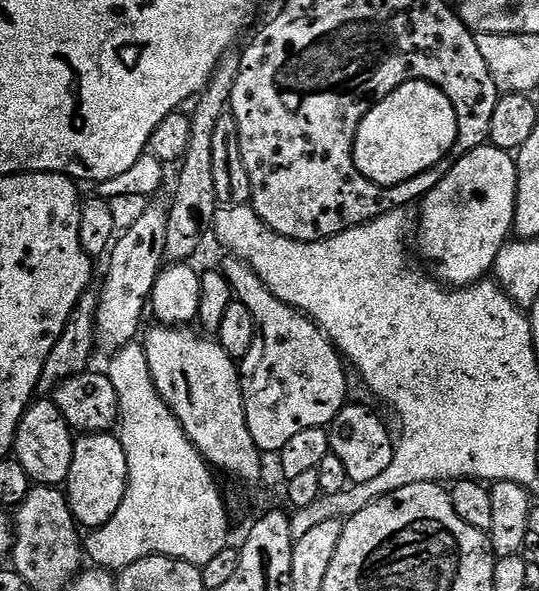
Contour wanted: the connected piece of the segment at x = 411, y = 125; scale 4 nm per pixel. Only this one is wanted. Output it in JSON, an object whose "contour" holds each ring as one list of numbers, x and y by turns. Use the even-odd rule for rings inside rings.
{"contour":[[426,80,407,82,403,86,399,86,399,90,395,90,383,106,372,108,371,114,365,115,361,137,362,139,357,140,357,164,359,164,359,168,376,184,381,184,383,180,386,189,397,188,400,184,405,184,408,180,413,180,416,176,431,171,448,152,452,153,456,149,457,115,455,114,453,99,441,88,427,83],[371,136,377,136,373,140,374,145,368,144,368,139,365,139,371,138]]}

